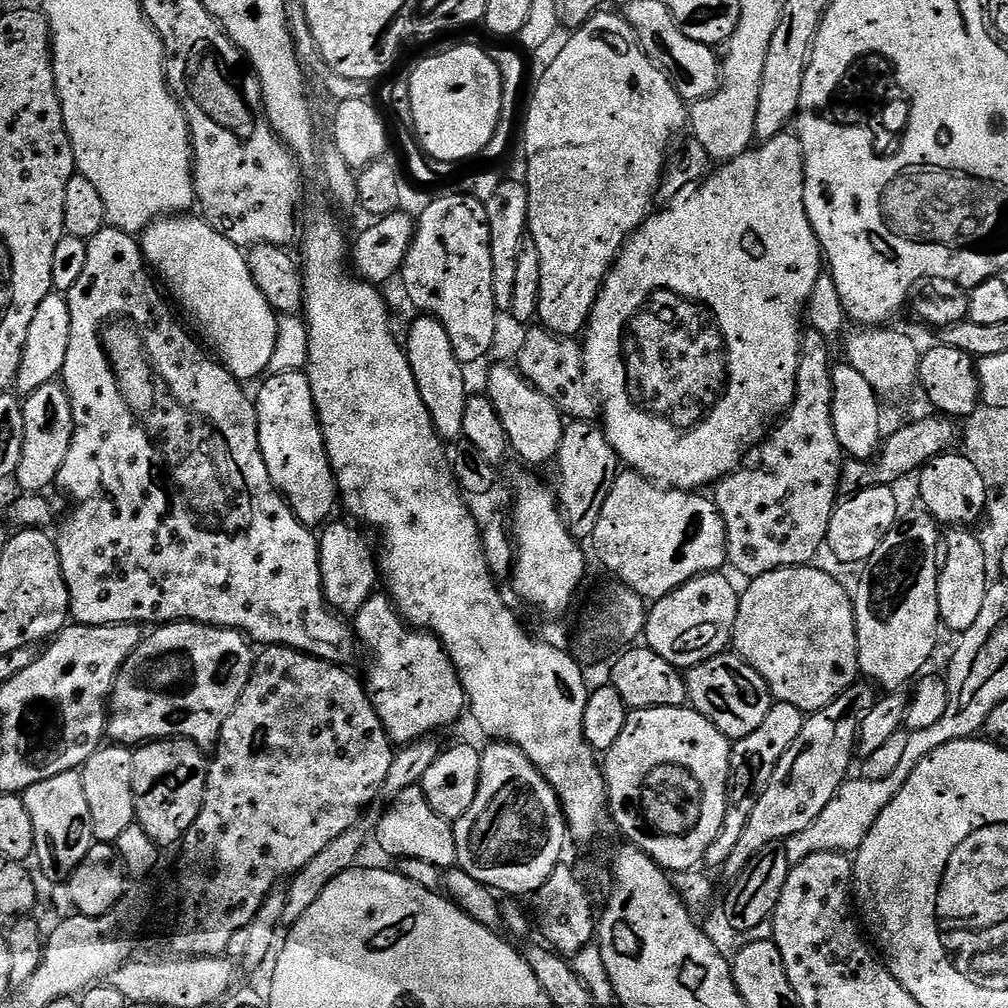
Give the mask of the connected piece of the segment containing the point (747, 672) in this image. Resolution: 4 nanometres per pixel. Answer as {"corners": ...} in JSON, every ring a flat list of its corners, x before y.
{"corners":[[725,650,698,666,687,669,688,699,691,707,714,725,729,741,735,742,754,734,766,714,770,714,774,697,768,683,743,658]]}

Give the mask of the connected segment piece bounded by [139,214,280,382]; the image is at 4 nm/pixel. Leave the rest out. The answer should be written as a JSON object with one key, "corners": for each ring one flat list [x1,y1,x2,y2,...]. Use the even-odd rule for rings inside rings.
{"corners":[[173,214,153,220,139,237,147,267,168,287,167,295,180,303,179,311,189,316,200,327,199,335,212,343,211,351,231,376,241,382,249,382,255,376,263,377,268,372,270,358,274,358,274,346,280,325,278,314,266,302,266,294,258,290,258,285,250,274,247,255,234,242,222,238,199,215]]}

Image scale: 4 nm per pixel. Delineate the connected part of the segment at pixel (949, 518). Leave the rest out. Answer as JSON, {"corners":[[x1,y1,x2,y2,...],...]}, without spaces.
{"corners":[[938,455,919,469,920,500,924,503,921,504,923,511,929,512,941,526,976,526,972,525,976,523,979,525,985,519,988,506,986,482,982,482,982,474,978,474,978,466,970,462,968,455,952,455]]}

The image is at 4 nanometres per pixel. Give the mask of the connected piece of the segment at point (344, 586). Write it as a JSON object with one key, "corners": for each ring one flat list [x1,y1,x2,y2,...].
{"corners":[[329,523,318,536,324,602,333,613,352,618,377,591,378,560,374,555,374,548,372,552,371,542,359,532,361,529,355,523,336,523]]}

